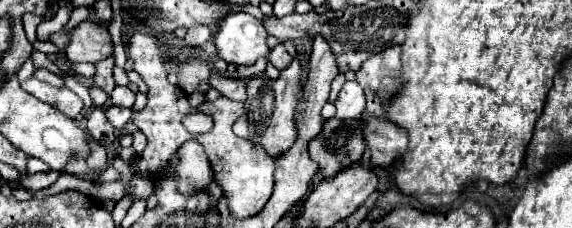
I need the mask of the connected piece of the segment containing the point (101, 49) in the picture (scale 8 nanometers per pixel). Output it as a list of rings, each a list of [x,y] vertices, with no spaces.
[[[85,20],[71,32],[71,42],[67,44],[65,52],[71,62],[97,64],[113,56],[113,40],[107,26]]]

